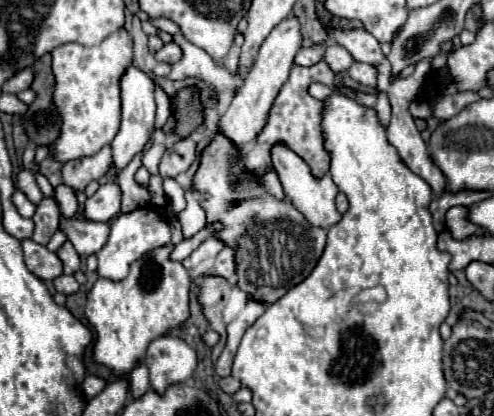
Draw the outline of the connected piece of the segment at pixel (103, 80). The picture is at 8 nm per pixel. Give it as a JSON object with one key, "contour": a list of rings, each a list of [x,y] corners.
{"contour":[[[121,28],[107,36],[97,46],[83,44],[63,44],[53,52],[53,74],[55,74],[55,94],[53,100],[63,118],[61,136],[55,140],[55,156],[61,162],[91,156],[103,146],[111,144],[115,132],[119,132],[121,120],[121,98],[119,98],[119,78],[123,70],[133,60],[133,48],[127,32]]]}

